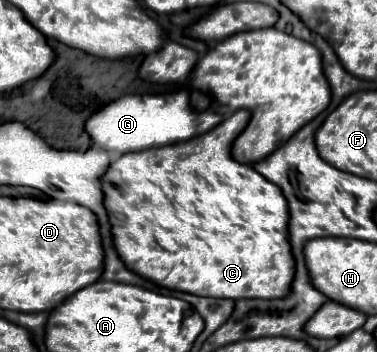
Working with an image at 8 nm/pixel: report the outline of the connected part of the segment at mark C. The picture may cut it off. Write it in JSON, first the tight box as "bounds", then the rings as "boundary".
{"bounds":[102,110,296,300],"boundary":[[[238,110],[232,116],[228,116],[222,124],[218,124],[212,132],[206,132],[204,136],[198,136],[196,140],[190,140],[188,144],[174,144],[168,148],[156,148],[156,150],[144,150],[144,152],[130,152],[120,156],[116,162],[112,162],[102,176],[102,188],[104,188],[104,204],[110,216],[112,224],[112,236],[114,236],[114,246],[138,276],[152,280],[160,284],[162,288],[178,290],[178,292],[188,292],[196,296],[212,296],[212,298],[230,298],[230,300],[240,300],[240,298],[284,298],[292,290],[292,278],[296,274],[296,264],[292,256],[292,246],[288,242],[288,202],[284,200],[284,194],[276,184],[266,180],[262,174],[252,170],[252,166],[244,166],[236,160],[232,160],[232,142],[238,138],[238,134],[248,126],[250,112],[248,110]]]}

